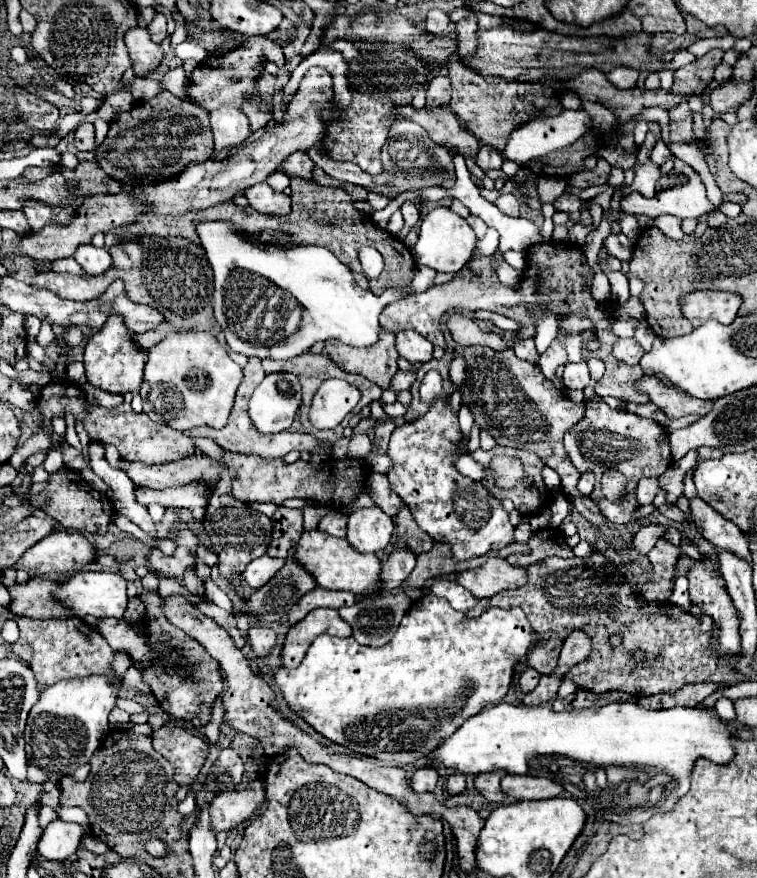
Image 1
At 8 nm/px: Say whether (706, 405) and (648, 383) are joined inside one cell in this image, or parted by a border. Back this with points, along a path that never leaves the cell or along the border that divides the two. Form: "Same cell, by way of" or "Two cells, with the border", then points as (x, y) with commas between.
Same cell, by way of (705, 405)

